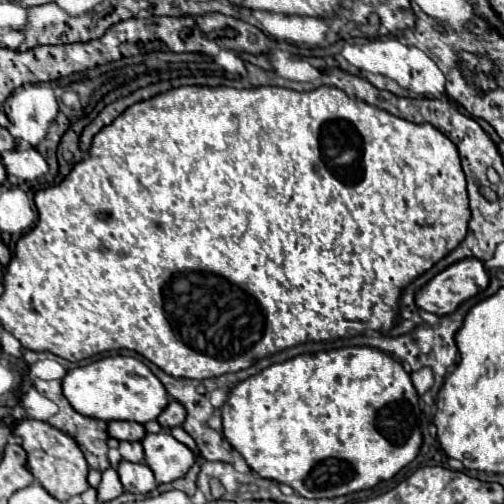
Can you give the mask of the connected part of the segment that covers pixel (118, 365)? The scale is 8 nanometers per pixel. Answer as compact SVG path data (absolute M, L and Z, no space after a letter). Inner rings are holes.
M106 356L86 366L78 366L66 372L62 380L64 396L72 404L72 408L84 416L100 418L100 420L136 420L146 424L164 410L168 404L168 392L162 382L152 374L152 370L134 356Z

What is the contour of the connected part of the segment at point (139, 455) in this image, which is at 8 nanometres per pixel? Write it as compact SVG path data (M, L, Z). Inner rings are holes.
M120 442L120 454L124 460L130 462L140 462L144 458L144 450L142 450L142 442Z

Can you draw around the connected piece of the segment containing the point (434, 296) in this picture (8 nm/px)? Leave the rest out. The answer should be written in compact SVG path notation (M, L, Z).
M464 258L440 274L436 274L430 282L426 282L414 296L416 306L432 312L436 316L446 316L454 312L464 300L476 296L480 290L488 286L488 274L480 260Z

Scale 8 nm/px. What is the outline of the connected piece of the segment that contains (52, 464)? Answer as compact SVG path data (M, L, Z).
M22 420L16 426L16 434L22 438L22 448L28 452L28 468L34 478L58 500L68 500L76 494L82 494L88 488L88 464L78 448L76 440L48 422L38 420Z

